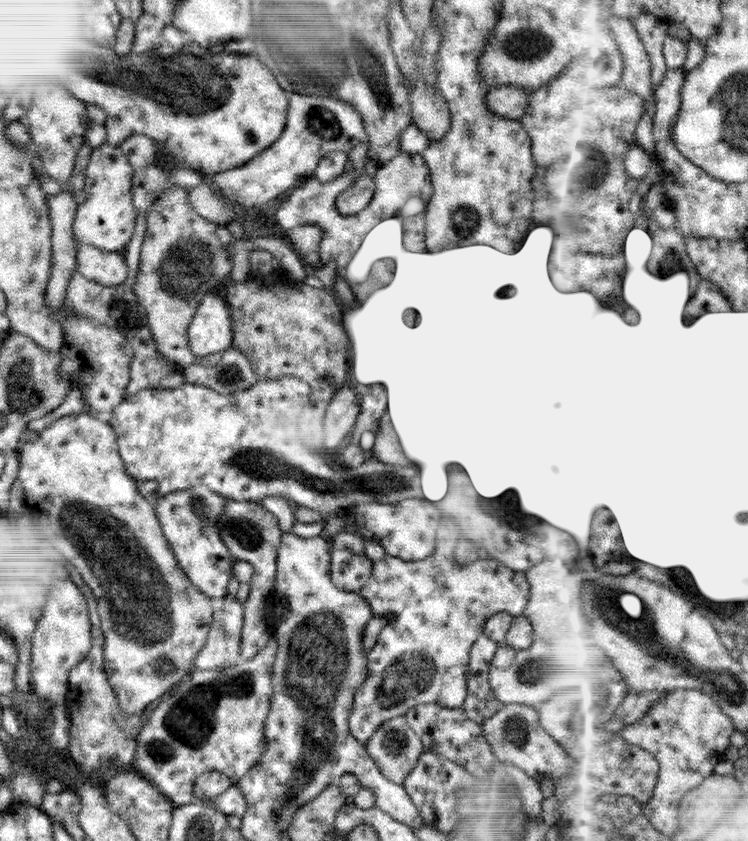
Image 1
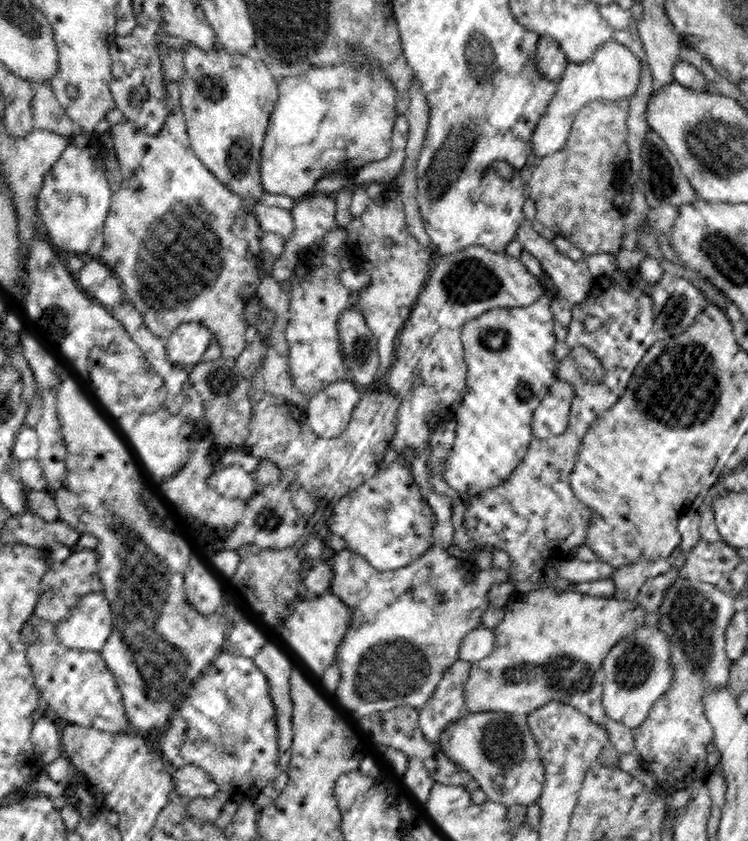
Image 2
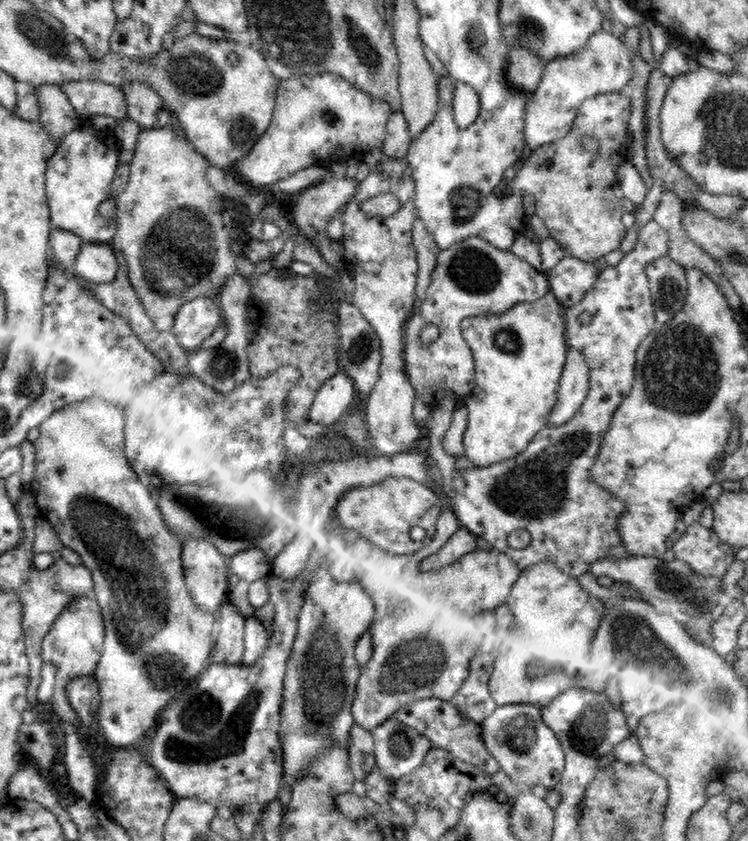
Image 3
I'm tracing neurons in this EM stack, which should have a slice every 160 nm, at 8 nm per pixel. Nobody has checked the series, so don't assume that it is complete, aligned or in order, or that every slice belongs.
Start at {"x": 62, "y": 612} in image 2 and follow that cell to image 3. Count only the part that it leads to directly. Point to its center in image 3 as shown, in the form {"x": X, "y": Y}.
{"x": 44, "y": 593}

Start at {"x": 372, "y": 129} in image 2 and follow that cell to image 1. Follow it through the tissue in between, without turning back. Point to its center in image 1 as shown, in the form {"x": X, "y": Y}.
{"x": 314, "y": 126}

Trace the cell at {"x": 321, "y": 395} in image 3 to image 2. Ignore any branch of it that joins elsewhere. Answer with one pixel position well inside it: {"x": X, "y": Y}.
{"x": 328, "y": 412}

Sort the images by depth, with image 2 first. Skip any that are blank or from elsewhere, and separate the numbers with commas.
2, 3, 1

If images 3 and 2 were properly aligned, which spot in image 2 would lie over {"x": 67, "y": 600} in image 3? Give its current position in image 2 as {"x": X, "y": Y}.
{"x": 71, "y": 587}

